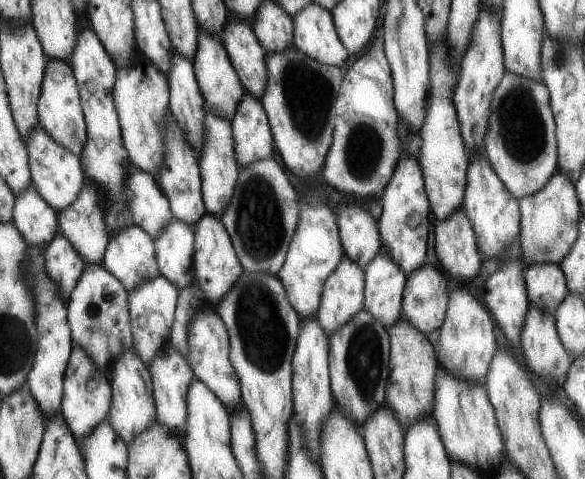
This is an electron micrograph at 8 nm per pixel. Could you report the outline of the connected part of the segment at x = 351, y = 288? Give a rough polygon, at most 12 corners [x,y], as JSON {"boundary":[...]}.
{"boundary":[[343,254],[314,315],[325,337],[361,311],[362,267]]}

